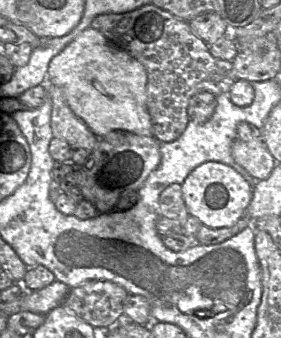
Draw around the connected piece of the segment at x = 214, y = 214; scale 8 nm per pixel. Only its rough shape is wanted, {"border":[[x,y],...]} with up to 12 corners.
{"border":[[208,161],[181,184],[191,216],[234,226],[253,187],[234,168]]}

